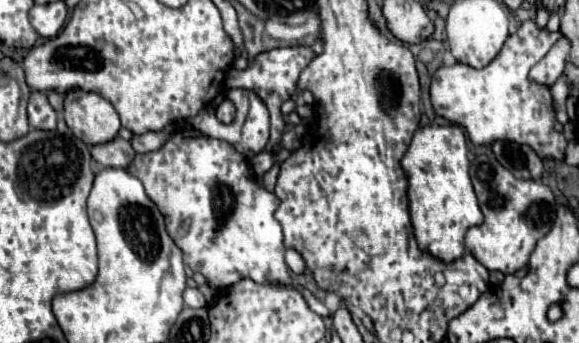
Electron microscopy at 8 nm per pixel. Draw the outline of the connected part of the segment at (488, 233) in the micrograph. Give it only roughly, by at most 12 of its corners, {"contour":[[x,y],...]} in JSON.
{"contour":[[493,155],[471,163],[485,215],[465,247],[517,273],[555,221],[555,197]]}

